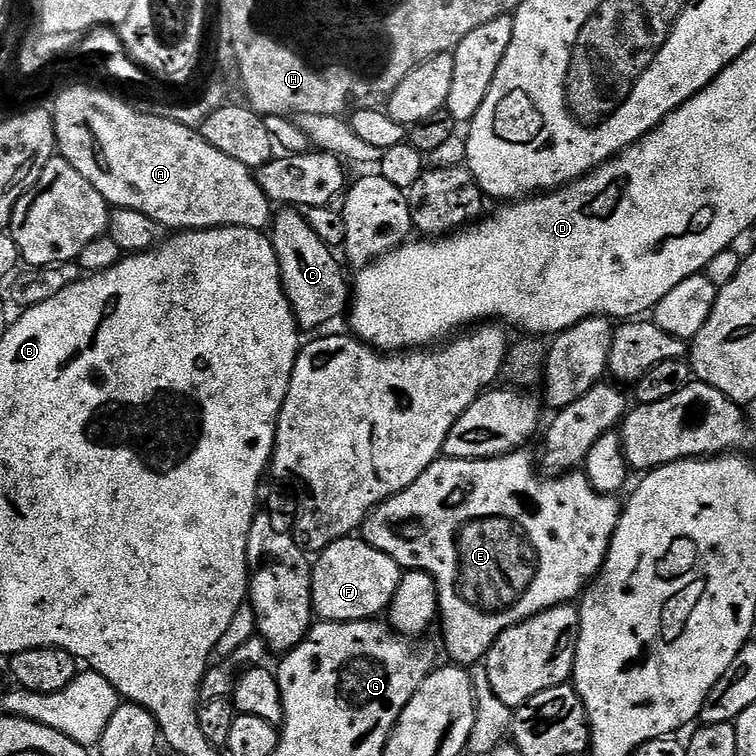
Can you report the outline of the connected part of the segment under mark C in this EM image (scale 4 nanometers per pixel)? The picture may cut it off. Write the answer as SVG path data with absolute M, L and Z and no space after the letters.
M292 206L277 211L270 225L270 239L297 325L304 330L318 330L330 318L344 316L350 304L349 281L344 281L344 272L332 253L335 251L313 230L307 215Z

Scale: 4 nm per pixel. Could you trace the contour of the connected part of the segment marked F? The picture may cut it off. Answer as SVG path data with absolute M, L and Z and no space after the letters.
M345 538L326 546L312 564L312 610L321 621L345 624L351 620L371 620L379 617L391 604L400 586L402 570L394 558L382 554L362 538Z

